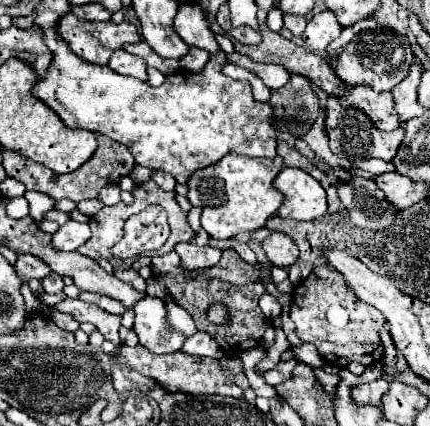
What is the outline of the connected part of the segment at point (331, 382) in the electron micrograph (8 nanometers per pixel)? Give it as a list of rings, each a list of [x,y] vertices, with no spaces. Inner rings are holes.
[[[313,368],[313,371],[326,392],[330,393],[330,391],[335,390],[339,382],[337,374],[328,374],[322,368]]]

